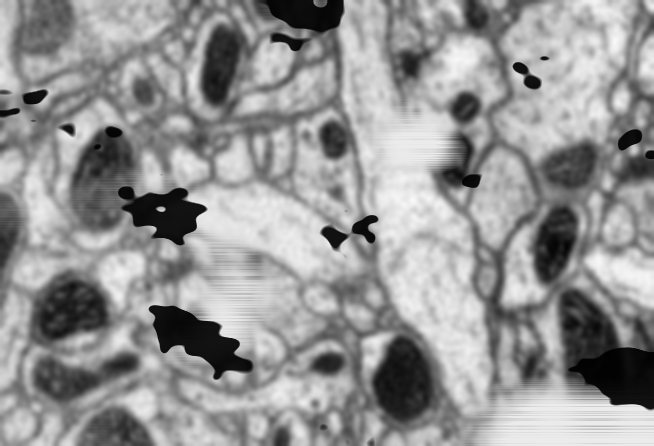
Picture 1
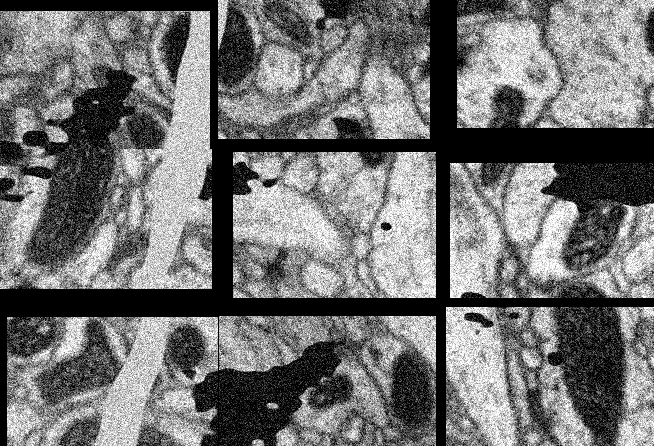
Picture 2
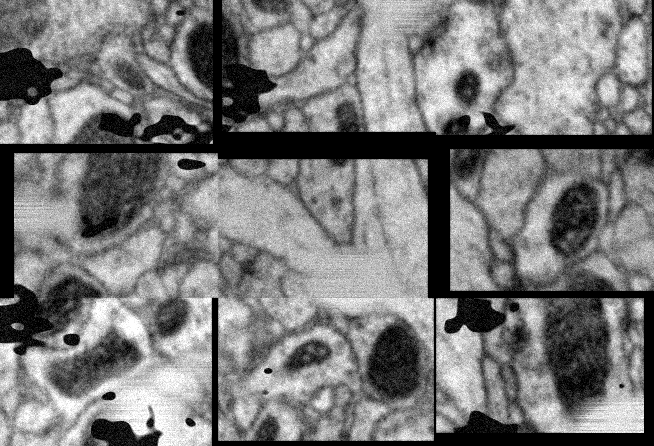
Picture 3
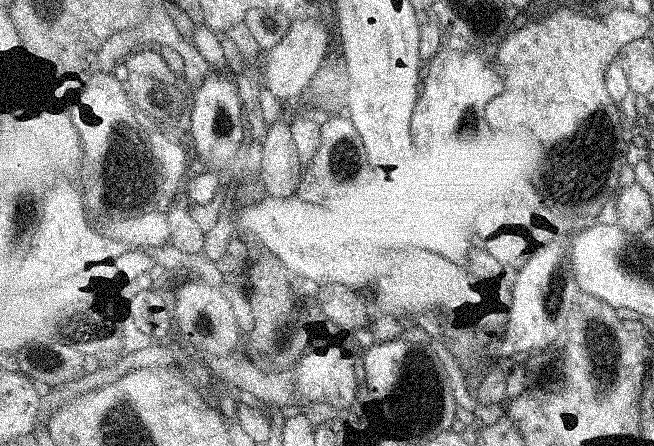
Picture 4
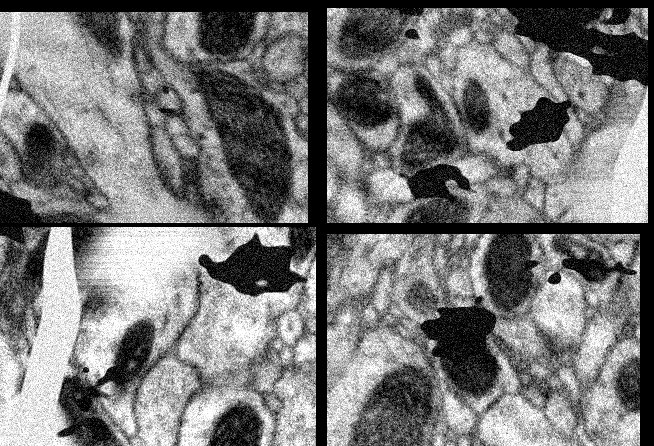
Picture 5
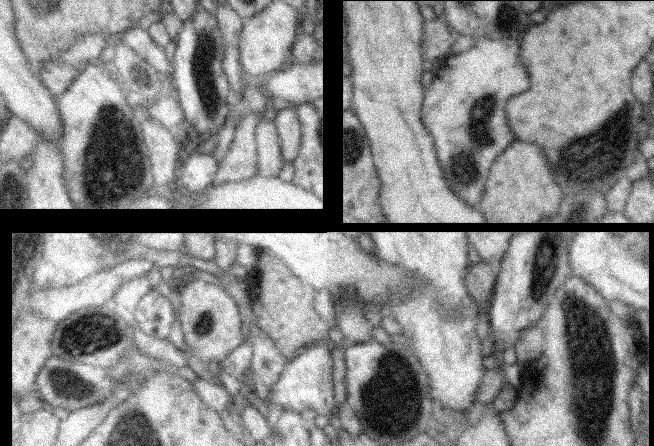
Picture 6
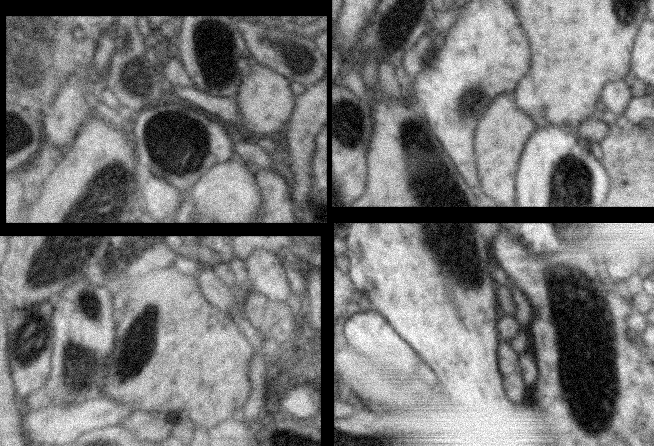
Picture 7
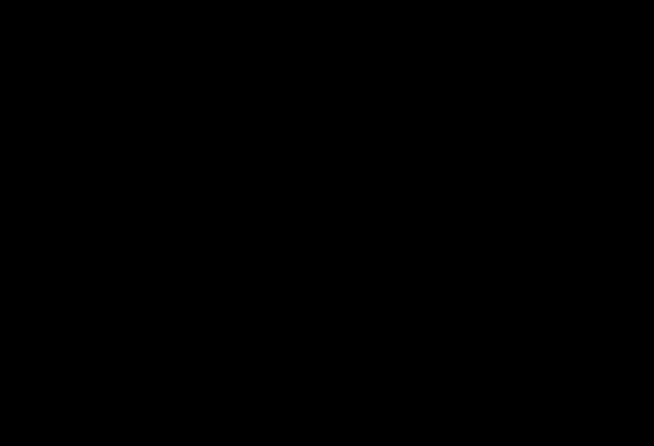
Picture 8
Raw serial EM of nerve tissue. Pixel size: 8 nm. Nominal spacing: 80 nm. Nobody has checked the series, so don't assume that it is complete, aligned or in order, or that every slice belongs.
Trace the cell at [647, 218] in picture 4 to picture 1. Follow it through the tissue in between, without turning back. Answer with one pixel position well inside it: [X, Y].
[619, 232]

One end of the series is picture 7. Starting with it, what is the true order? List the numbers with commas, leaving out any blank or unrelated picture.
7, 5, 2, 3, 1, 6, 4

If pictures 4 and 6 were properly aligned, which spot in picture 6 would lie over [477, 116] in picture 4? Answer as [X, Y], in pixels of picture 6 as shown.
[492, 111]

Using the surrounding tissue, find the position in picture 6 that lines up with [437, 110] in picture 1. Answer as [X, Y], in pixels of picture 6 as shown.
[456, 107]

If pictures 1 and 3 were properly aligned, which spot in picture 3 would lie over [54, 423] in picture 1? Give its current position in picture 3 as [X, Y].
[63, 415]

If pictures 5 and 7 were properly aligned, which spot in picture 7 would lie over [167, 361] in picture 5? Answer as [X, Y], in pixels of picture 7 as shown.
[504, 115]

